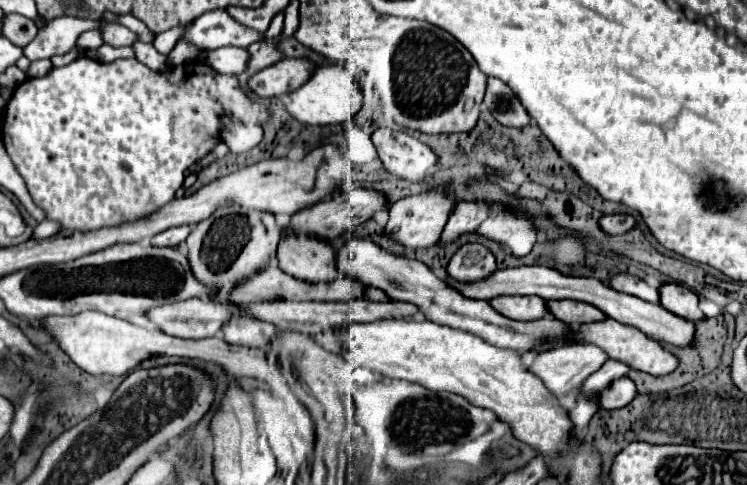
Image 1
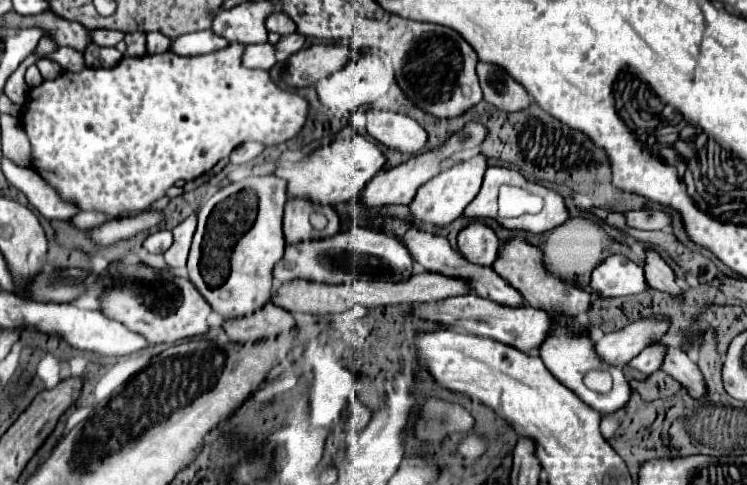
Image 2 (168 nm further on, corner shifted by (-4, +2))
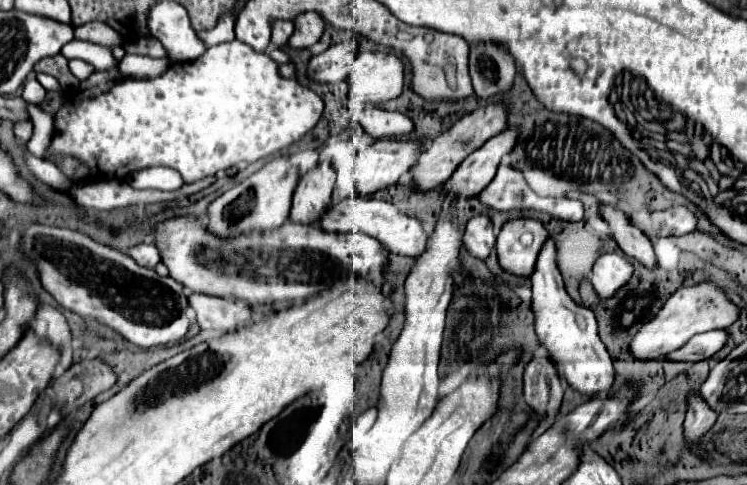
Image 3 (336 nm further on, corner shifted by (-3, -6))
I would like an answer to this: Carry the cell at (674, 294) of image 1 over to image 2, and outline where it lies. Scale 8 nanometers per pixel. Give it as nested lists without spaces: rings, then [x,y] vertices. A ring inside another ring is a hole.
[[[646,251],[644,271],[646,271],[646,283],[652,289],[658,289],[676,299],[682,299],[684,291],[676,285],[676,275],[674,275],[672,267],[656,251]]]

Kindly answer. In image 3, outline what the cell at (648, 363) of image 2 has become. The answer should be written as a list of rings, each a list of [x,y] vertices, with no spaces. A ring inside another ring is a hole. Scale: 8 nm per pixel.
[[[725,329],[719,331],[707,331],[701,335],[695,335],[691,341],[687,341],[681,349],[677,349],[675,353],[667,355],[669,361],[705,361],[711,359],[717,351],[721,351],[727,345],[729,333]]]

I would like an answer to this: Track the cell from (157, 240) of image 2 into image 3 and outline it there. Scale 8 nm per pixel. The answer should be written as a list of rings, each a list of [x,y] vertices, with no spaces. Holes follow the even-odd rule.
[[[139,243],[135,247],[129,249],[129,257],[141,265],[141,267],[149,267],[153,269],[157,263],[159,263],[159,251],[155,249],[155,245],[151,243]]]

